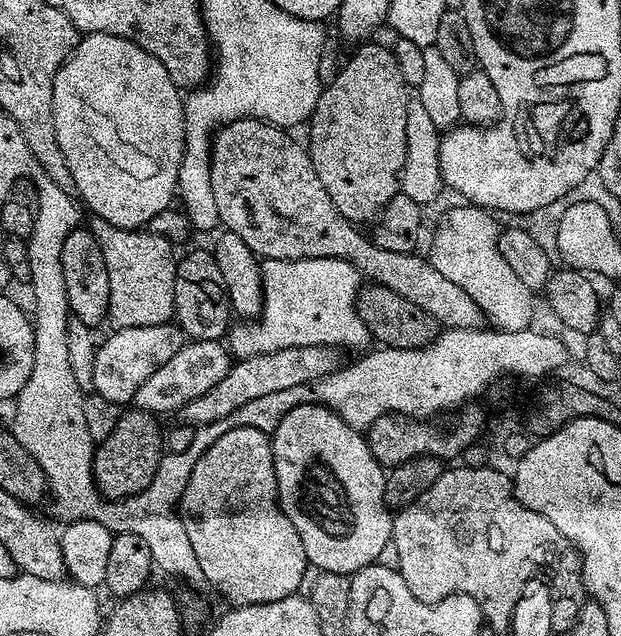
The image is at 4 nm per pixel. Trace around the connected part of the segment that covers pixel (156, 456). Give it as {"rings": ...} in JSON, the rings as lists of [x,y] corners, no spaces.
{"rings":[[[139,410],[131,411],[132,412],[126,413],[125,416],[113,426],[112,433],[110,433],[109,436],[101,442],[101,444],[99,441],[98,447],[95,449],[92,458],[92,479],[95,480],[97,488],[100,489],[100,495],[112,502],[127,500],[129,496],[137,496],[137,494],[139,494],[142,490],[146,490],[146,486],[150,486],[150,482],[154,478],[154,474],[160,465],[160,457],[162,455],[162,430],[160,432],[159,426],[156,425],[157,417],[150,412],[141,412]]]}

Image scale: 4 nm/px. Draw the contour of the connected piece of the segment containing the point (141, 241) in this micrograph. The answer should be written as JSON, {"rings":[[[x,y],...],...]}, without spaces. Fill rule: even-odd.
{"rings":[[[92,216],[89,221],[86,227],[100,243],[110,278],[107,323],[112,323],[113,329],[169,323],[174,316],[174,278],[178,263],[171,242],[156,232],[148,232],[152,230],[119,228],[100,216]]]}

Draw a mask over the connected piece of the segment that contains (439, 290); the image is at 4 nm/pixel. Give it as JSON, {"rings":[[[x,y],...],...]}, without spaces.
{"rings":[[[241,117],[219,129],[210,144],[210,180],[217,203],[220,224],[236,234],[261,259],[309,260],[318,257],[336,257],[350,261],[369,281],[386,286],[406,297],[416,306],[435,318],[443,327],[472,329],[483,325],[483,312],[460,286],[443,277],[425,255],[385,250],[368,237],[357,225],[349,223],[337,212],[322,184],[307,149],[291,137],[285,129],[274,127],[263,120]]]}

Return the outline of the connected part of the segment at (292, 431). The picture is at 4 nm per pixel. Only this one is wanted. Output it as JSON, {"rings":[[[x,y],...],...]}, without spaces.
{"rings":[[[306,404],[294,406],[278,422],[278,426],[270,433],[270,463],[272,473],[276,476],[276,494],[280,502],[280,508],[290,518],[294,530],[298,530],[298,538],[302,542],[302,550],[306,554],[309,565],[321,572],[333,572],[351,577],[352,573],[362,570],[366,566],[377,563],[384,548],[389,547],[392,542],[392,517],[387,504],[384,503],[384,478],[386,475],[385,465],[379,464],[374,454],[368,449],[368,441],[359,431],[349,426],[342,417],[322,404]]]}

